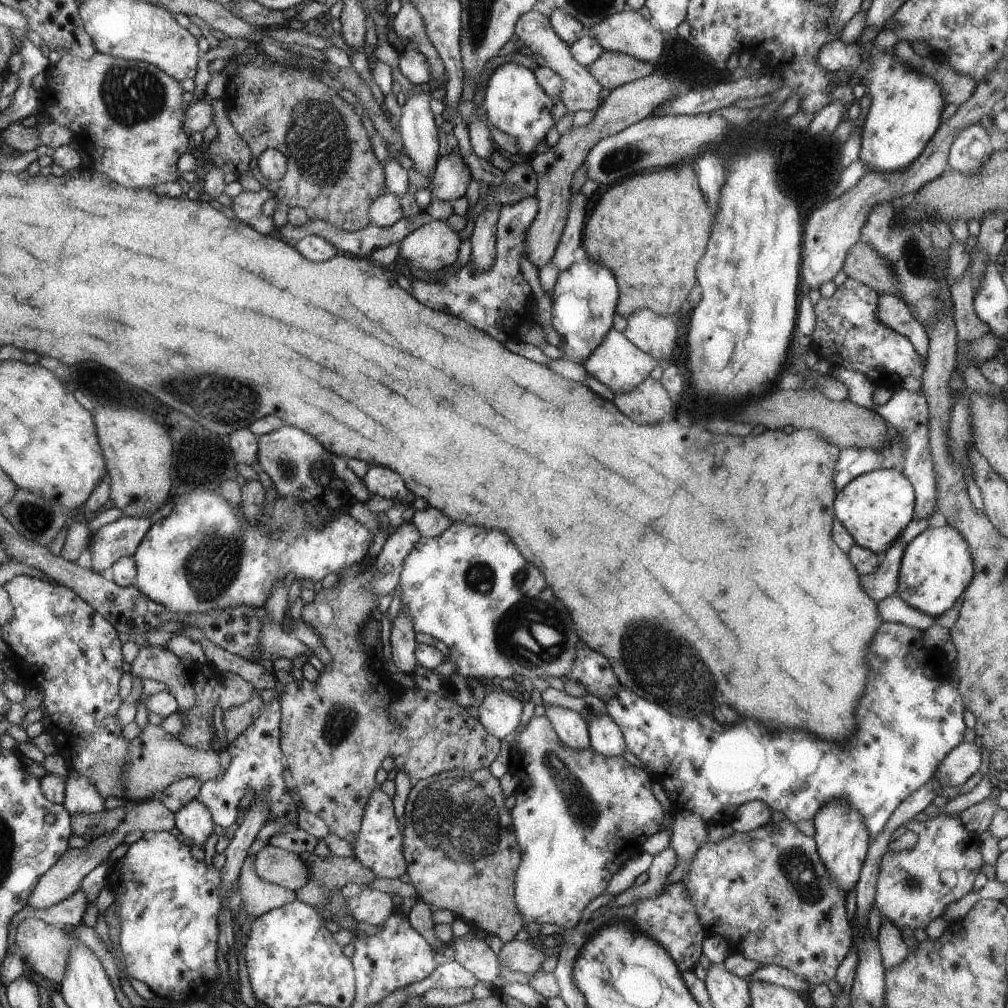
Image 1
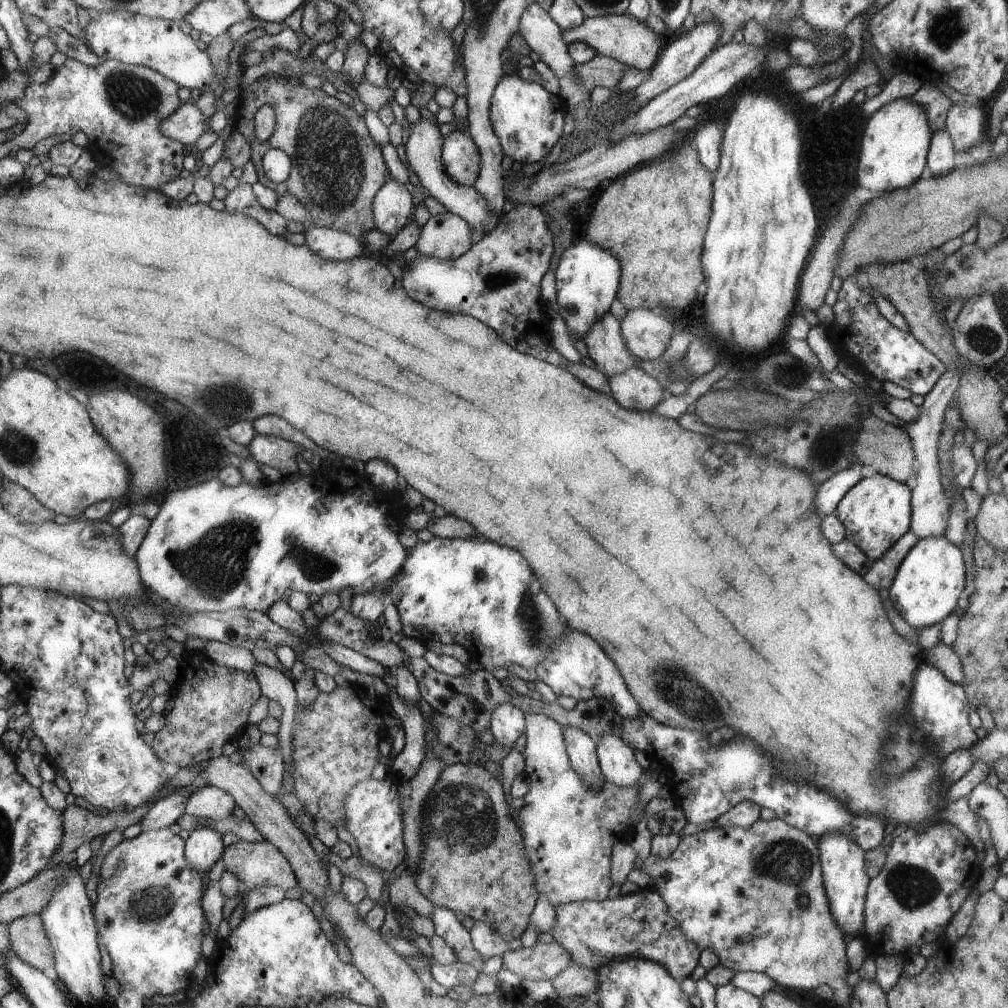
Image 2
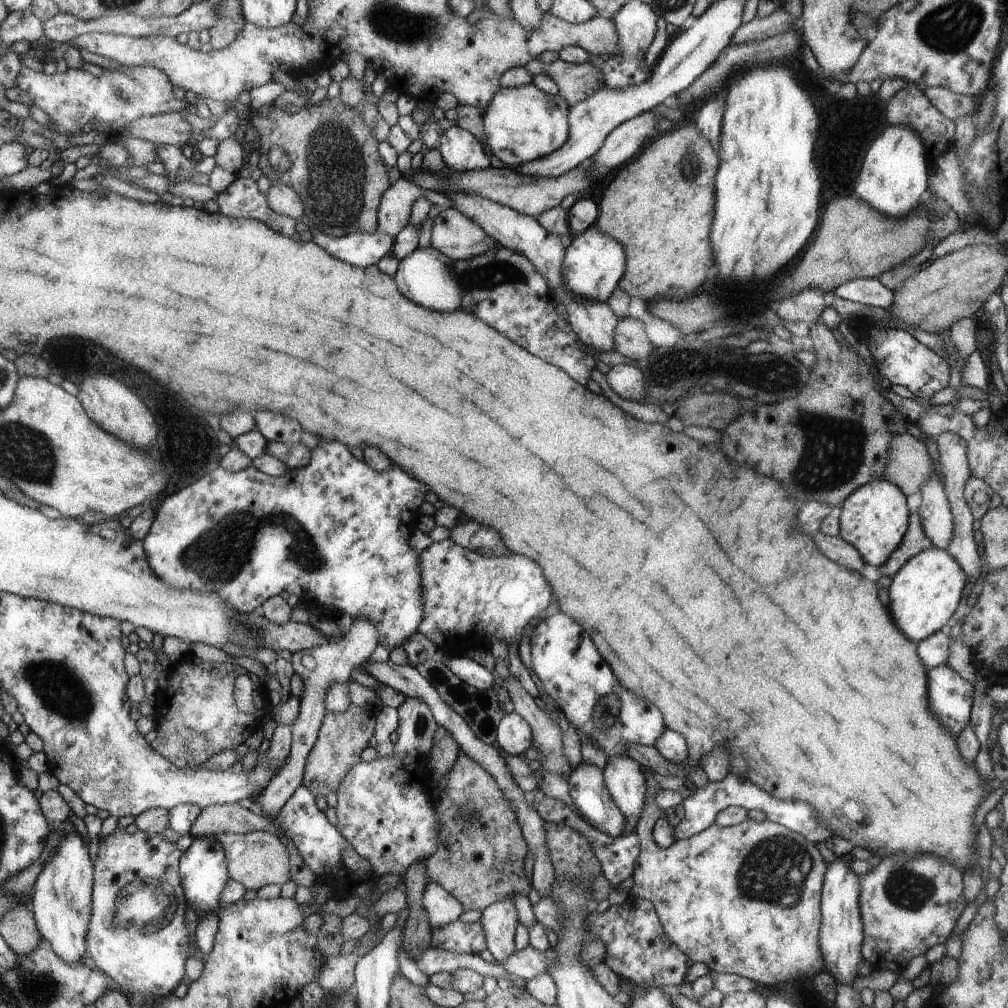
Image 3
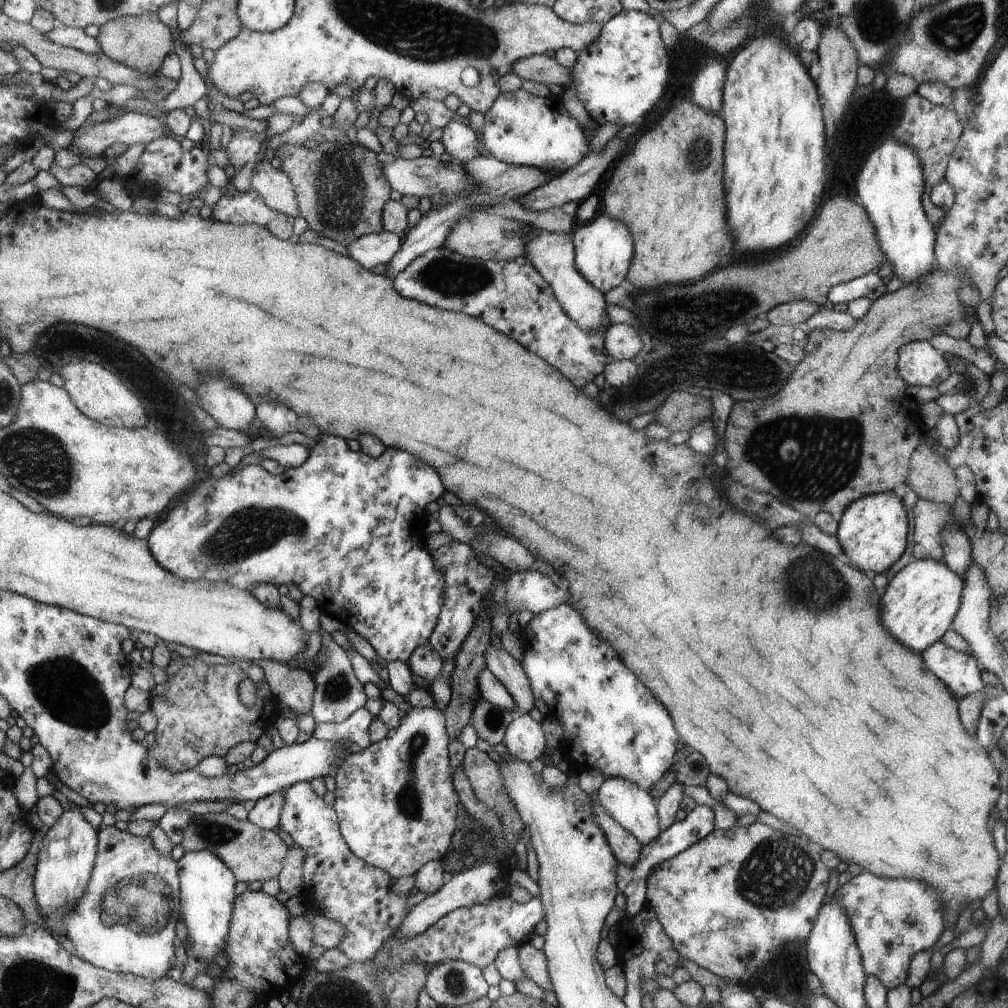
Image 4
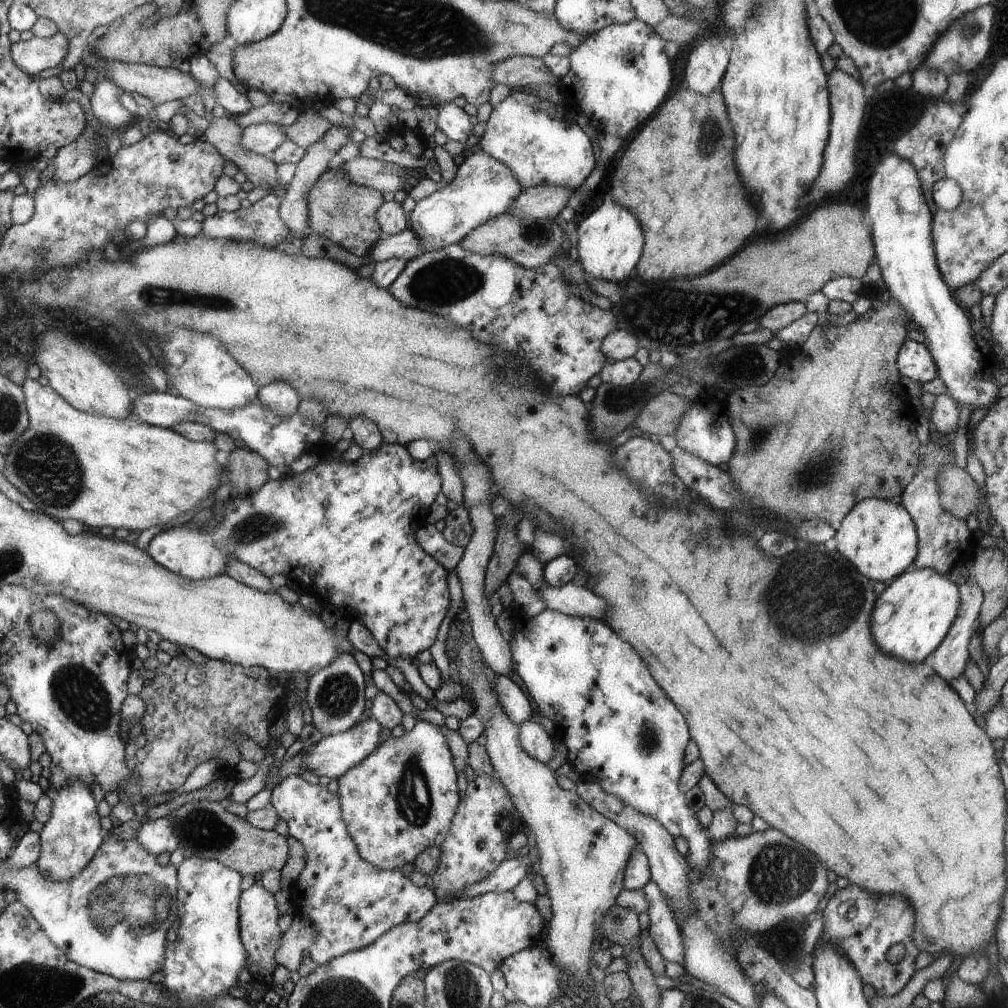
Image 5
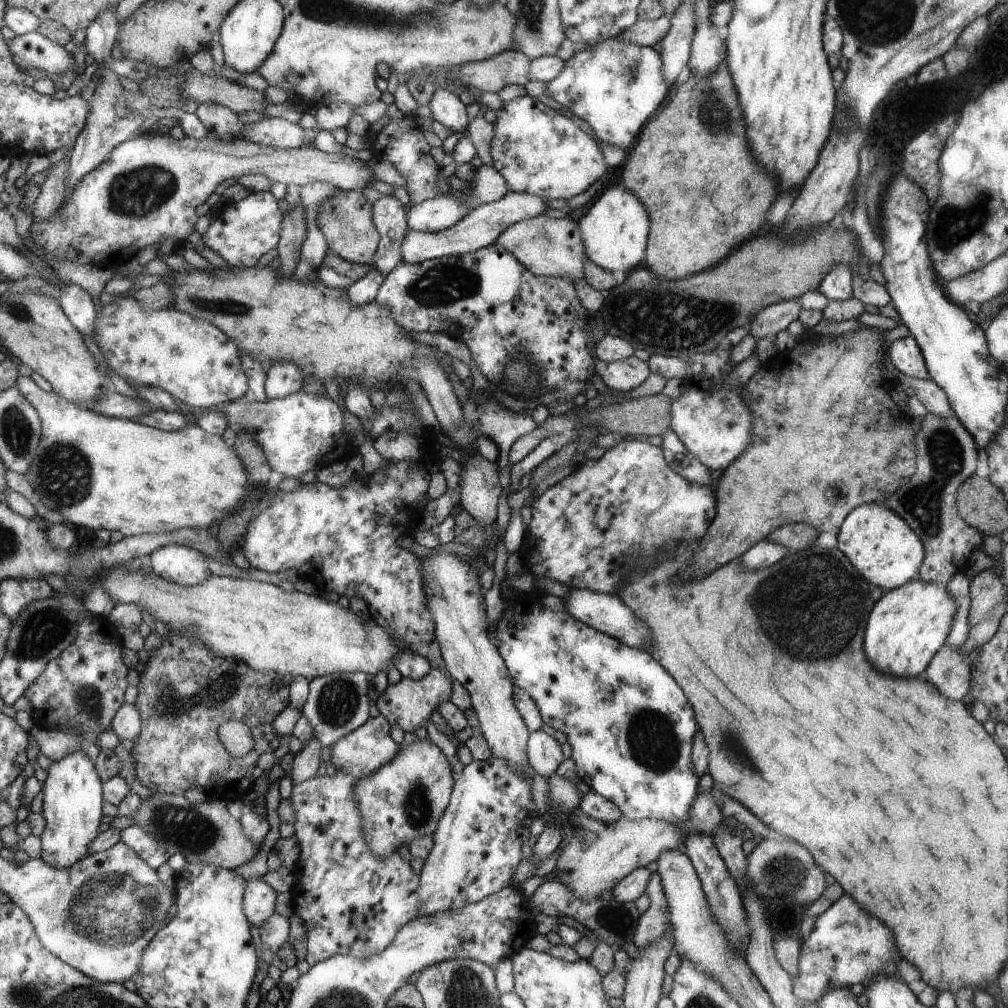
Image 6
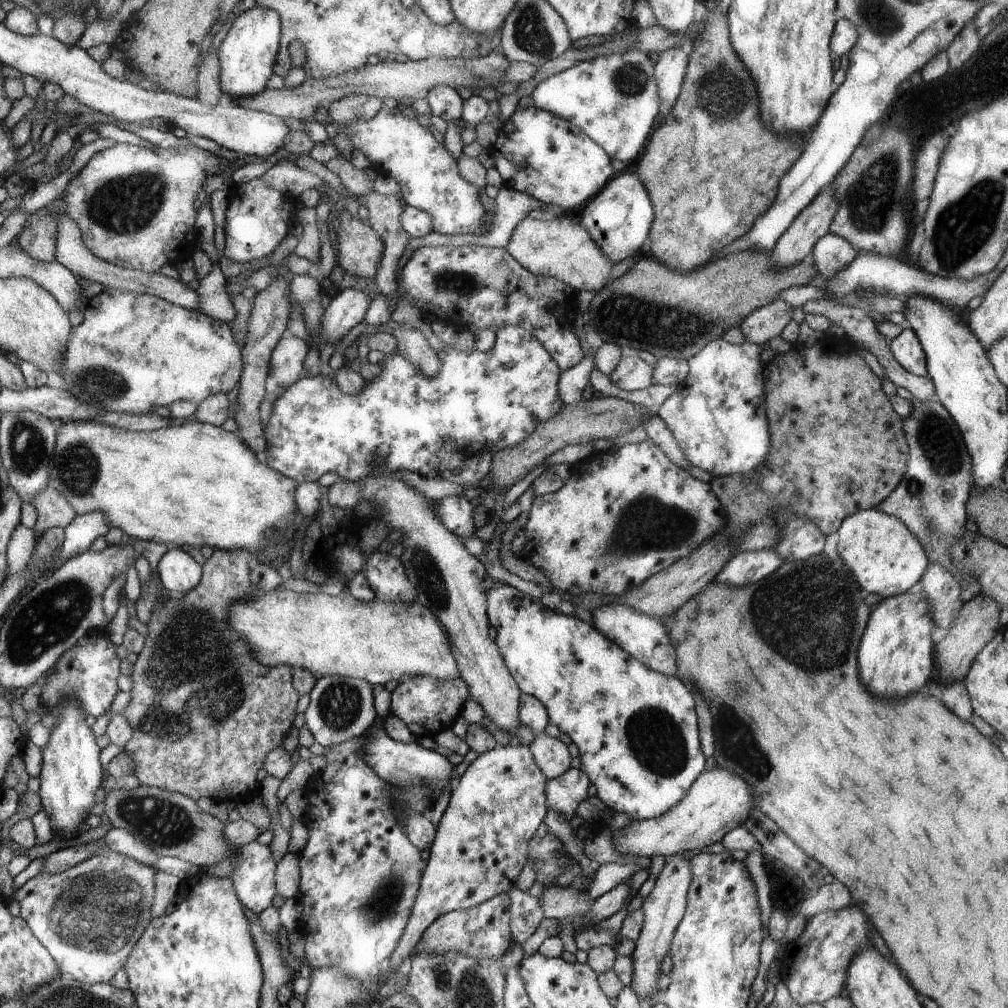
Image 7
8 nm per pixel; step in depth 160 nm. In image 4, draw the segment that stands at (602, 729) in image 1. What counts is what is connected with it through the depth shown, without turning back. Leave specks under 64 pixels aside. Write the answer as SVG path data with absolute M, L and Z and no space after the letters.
M608 778L593 798L598 798L598 802L602 804L602 808L622 826L628 830L642 846L650 846L652 842L656 842L664 832L661 826L661 818L657 812L657 802L651 795L642 790L637 783L630 782L626 778Z

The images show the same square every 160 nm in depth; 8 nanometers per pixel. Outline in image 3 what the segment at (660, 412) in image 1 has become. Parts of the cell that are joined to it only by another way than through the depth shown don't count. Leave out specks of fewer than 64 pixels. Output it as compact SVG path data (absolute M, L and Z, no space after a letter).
M615 365L610 367L606 380L610 388L620 396L636 402L644 402L646 387L642 367L628 365Z

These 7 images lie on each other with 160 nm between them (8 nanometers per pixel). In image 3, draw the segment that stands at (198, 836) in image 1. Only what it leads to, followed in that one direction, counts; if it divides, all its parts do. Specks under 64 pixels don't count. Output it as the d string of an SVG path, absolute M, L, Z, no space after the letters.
M212 837L193 839L190 847L181 858L181 875L185 887L185 897L189 898L193 915L205 915L218 912L220 892L228 882L228 859L224 858L224 847Z

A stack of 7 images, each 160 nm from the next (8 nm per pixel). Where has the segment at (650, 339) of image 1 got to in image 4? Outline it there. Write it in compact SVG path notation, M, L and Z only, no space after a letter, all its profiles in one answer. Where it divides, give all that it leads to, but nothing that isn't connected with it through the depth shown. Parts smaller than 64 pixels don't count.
M627 323L610 324L605 330L607 353L618 359L633 359L643 352L643 342L639 329Z

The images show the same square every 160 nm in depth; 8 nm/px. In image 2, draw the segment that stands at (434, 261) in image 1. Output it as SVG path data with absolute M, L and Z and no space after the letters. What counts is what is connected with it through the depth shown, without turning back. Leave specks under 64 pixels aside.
M449 213L431 216L421 227L414 245L418 254L442 260L454 260L468 253L472 234L462 217Z

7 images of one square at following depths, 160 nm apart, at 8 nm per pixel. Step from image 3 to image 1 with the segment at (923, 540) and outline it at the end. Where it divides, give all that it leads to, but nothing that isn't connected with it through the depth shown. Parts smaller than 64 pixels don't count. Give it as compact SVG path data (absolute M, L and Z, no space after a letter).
M900 541L894 542L881 556L881 563L876 571L869 575L860 575L862 590L876 602L897 594L900 563L905 546Z

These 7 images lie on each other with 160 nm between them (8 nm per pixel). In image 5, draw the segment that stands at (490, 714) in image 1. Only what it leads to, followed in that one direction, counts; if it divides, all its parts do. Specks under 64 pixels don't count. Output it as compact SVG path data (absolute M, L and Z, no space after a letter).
M526 720L520 725L520 742L522 748L538 762L547 763L554 756L552 740L538 722Z

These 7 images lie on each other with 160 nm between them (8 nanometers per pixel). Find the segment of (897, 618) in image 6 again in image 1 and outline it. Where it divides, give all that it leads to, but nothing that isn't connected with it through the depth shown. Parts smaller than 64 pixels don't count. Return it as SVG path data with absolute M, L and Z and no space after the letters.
M953 526L926 527L904 549L899 570L898 596L906 604L934 618L954 606L954 602L974 578L973 558L966 539Z

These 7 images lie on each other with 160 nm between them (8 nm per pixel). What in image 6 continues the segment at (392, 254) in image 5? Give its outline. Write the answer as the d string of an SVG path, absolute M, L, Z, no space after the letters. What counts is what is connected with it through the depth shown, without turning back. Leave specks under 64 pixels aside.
M510 191L500 200L480 205L467 214L452 228L437 233L427 233L409 229L401 244L401 255L407 263L421 263L428 259L460 256L491 245L509 226L518 221L531 219L546 212L548 201L530 193Z

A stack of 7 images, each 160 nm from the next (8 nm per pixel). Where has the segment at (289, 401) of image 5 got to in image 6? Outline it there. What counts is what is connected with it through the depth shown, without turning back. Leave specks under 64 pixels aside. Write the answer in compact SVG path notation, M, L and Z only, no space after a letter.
M290 361L274 363L266 369L265 392L268 399L285 399L301 390L302 371Z

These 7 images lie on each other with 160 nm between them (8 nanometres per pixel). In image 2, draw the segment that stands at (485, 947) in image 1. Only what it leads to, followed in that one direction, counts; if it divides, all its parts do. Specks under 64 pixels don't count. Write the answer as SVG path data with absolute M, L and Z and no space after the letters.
M435 906L431 919L435 924L436 934L452 948L457 960L482 970L486 958L474 949L470 940L470 931L458 921L454 912L446 907Z

